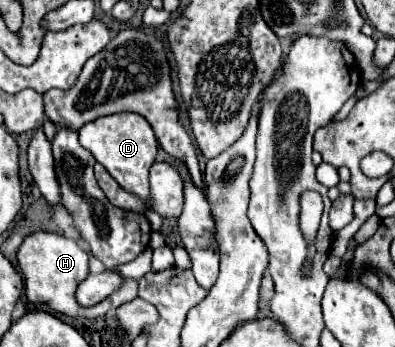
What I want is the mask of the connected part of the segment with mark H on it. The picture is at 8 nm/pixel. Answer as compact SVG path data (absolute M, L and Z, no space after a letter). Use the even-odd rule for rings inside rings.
M46 231L28 235L18 249L18 265L24 275L24 287L26 287L28 301L30 303L46 303L54 311L64 313L72 319L76 319L76 317L96 319L96 317L102 317L108 311L118 309L120 305L138 297L136 281L130 279L130 281L126 281L126 285L130 285L130 287L122 287L120 291L112 293L108 299L104 299L102 303L98 303L94 307L82 307L76 301L76 289L88 277L88 259L90 259L88 253L76 243L76 239L68 239L64 235L46 233ZM128 295L130 295L130 299L128 299Z

